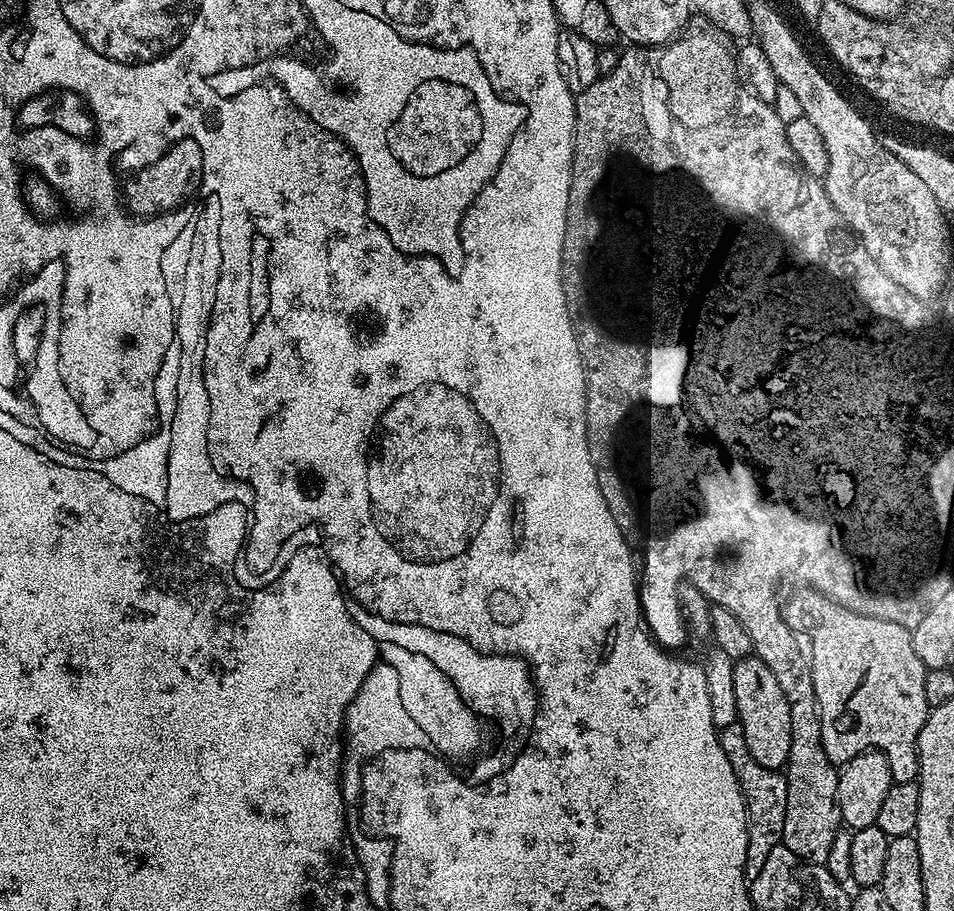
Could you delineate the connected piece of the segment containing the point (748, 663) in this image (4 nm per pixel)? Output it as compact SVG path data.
M753 654L735 661L731 665L734 672L734 693L737 703L737 721L742 734L746 738L746 747L750 749L750 754L754 757L754 762L762 762L762 766L783 769L790 758L790 734L792 733L792 707L782 694L782 686L778 686L778 678L774 678L774 670L766 666L759 656Z

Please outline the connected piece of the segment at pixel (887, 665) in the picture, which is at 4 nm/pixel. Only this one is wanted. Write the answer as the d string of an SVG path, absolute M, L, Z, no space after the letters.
M804 590L801 596L794 597L789 604L785 603L782 611L789 628L805 628L816 639L812 652L810 648L810 671L820 707L822 750L826 750L826 758L830 758L832 764L843 766L858 754L875 750L888 759L895 783L915 781L920 775L916 743L930 709L924 685L926 669L922 658L914 654L911 631L898 620L870 618L852 612L815 590Z

